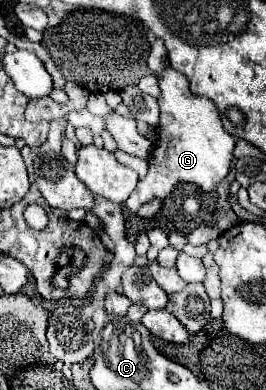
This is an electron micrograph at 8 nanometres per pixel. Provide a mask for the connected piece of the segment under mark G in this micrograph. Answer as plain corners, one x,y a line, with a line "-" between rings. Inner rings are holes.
165,68
165,72
159,76
159,88
161,122
157,126
157,142
165,142
165,146
155,144
149,158
147,176
139,180
135,192
127,198
125,206
131,212
137,212
139,206
149,200
167,198
171,188
181,182
197,184
205,192
215,192
217,186
229,176
233,164
235,138
225,132
215,104
209,98
193,94
189,90
187,78
173,68

